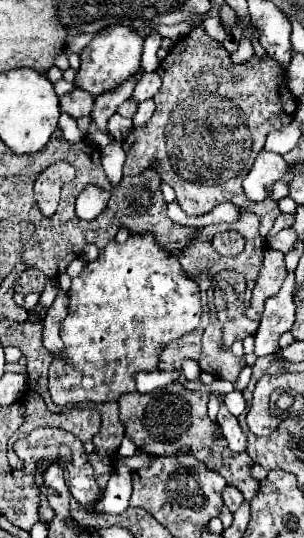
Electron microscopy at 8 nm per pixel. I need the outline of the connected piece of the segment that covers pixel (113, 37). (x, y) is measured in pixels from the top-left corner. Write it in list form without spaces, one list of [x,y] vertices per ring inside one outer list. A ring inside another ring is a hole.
[[[110,24],[110,28],[100,30],[92,38],[92,42],[82,50],[82,54],[80,54],[82,64],[80,64],[74,84],[82,90],[88,90],[94,96],[98,96],[110,88],[116,88],[120,82],[124,82],[138,70],[142,44],[144,44],[144,38],[140,36],[140,32],[136,28],[130,28],[124,24]]]

